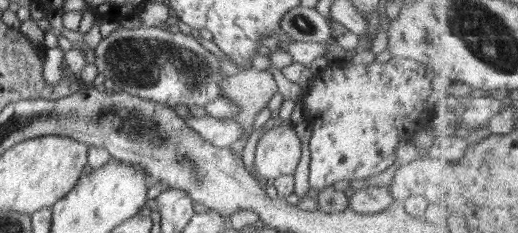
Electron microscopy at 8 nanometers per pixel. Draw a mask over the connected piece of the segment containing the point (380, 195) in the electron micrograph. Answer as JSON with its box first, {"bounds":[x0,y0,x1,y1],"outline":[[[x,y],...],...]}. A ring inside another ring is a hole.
{"bounds":[349,184,393,216],"outline":[[[377,184],[355,191],[355,194],[349,198],[349,210],[357,213],[363,213],[365,216],[383,212],[393,203],[388,186]]]}

